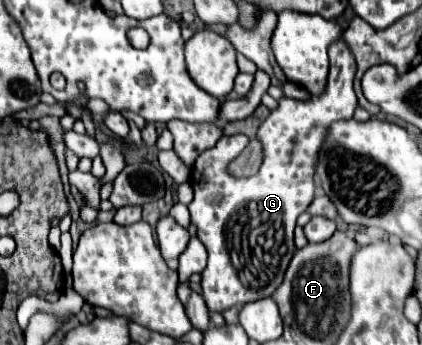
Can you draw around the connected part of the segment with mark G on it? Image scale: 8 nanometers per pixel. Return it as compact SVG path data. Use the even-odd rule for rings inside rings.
M344 40L328 48L330 74L322 96L310 100L282 98L278 108L260 124L256 138L264 144L264 164L256 176L236 178L228 174L228 164L240 156L250 138L244 134L222 136L218 144L194 162L190 182L194 200L188 206L196 234L208 250L208 266L202 272L202 296L208 310L244 306L248 302L272 296L284 278L290 258L296 252L294 226L296 218L306 212L314 200L314 174L318 154L328 138L328 128L336 120L350 120L356 110L352 80L356 74L354 58Z

